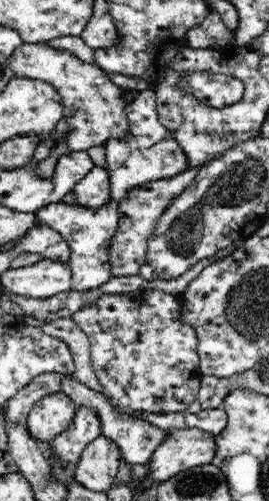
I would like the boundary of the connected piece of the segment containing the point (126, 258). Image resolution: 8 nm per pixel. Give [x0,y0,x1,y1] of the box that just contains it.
[107,166,198,277]

